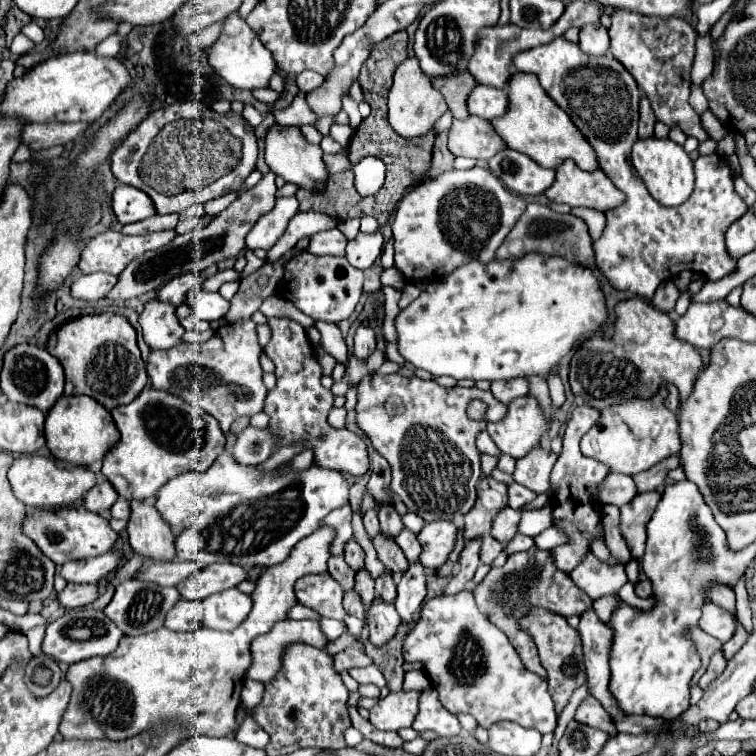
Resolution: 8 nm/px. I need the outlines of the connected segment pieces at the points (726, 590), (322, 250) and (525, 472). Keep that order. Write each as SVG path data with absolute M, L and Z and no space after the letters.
M714 583L706 589L706 599L716 603L718 607L726 609L728 613L736 615L736 599L734 599L734 589L730 585L720 585L720 583Z
M330 229L330 231L310 235L308 251L312 251L314 255L340 255L342 257L346 243L348 239L338 229Z
M534 447L528 455L516 459L516 471L512 473L512 479L532 489L534 493L548 493L550 491L550 471L556 459L558 459L556 453L542 449L542 447Z

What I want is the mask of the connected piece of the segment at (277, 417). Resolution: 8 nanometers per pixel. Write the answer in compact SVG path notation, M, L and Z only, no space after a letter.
M270 317L268 325L272 329L272 339L264 347L264 353L276 365L276 387L266 397L264 411L270 415L270 429L282 439L280 445L304 441L308 449L314 449L314 465L346 471L350 475L364 475L370 467L366 443L348 429L334 429L328 425L326 417L332 409L332 391L320 385L322 367L314 359L312 343L300 323L288 317Z

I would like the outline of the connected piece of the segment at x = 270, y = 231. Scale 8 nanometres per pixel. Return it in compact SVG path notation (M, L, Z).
M278 197L276 207L258 219L256 227L252 227L250 235L246 237L248 249L270 249L278 237L284 233L288 221L298 213L296 197Z

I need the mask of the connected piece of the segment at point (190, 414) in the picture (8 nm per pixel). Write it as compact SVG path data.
M146 387L130 405L116 407L112 417L122 437L104 457L102 473L112 481L118 495L128 501L156 495L166 481L180 473L208 471L220 451L224 451L226 435L212 415L152 387Z

